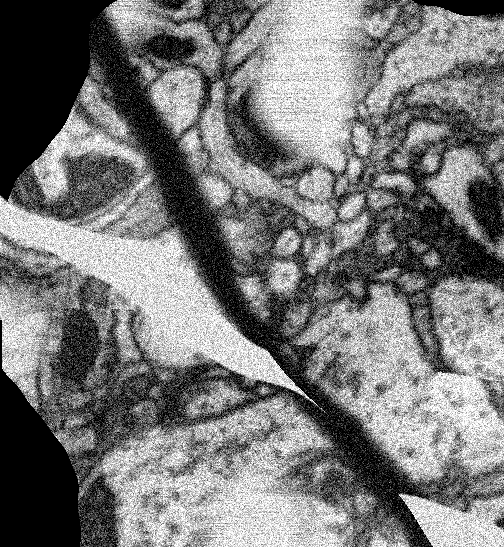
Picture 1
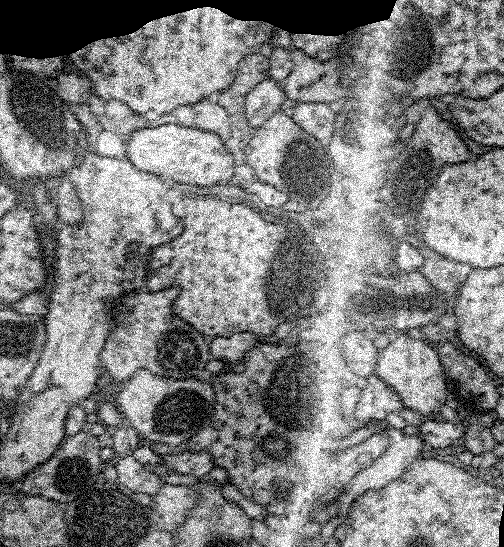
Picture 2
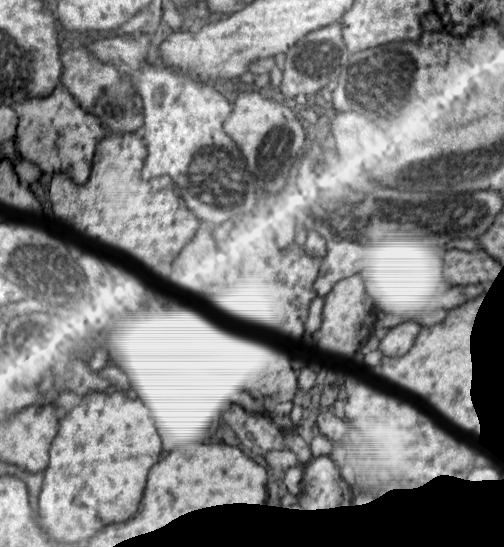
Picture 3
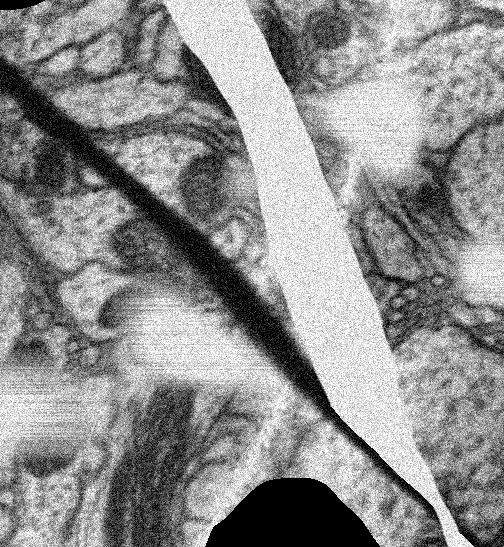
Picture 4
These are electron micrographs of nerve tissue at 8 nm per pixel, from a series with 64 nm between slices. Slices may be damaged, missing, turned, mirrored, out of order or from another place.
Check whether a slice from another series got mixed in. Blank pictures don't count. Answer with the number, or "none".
1

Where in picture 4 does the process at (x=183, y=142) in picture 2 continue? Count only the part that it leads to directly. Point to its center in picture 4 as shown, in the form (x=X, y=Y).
(x=129, y=99)

